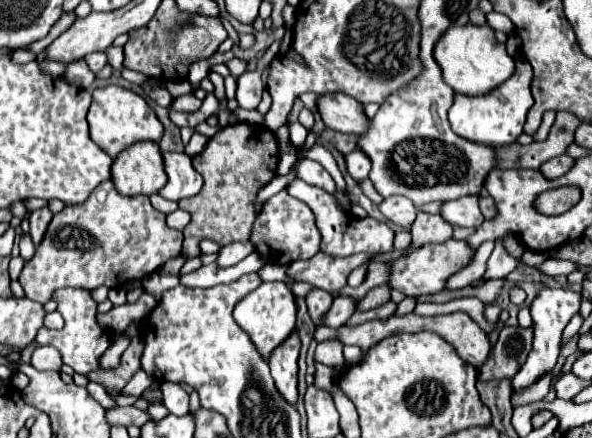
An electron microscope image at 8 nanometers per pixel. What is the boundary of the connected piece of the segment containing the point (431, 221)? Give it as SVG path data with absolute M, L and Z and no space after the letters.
M418 212L410 232L412 232L412 244L404 254L410 254L424 244L442 244L452 238L452 226L448 226L446 220L442 220L438 214L432 216L424 212Z

